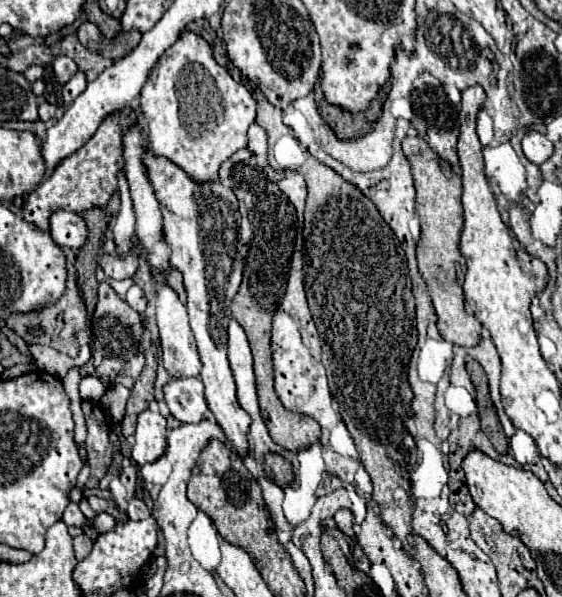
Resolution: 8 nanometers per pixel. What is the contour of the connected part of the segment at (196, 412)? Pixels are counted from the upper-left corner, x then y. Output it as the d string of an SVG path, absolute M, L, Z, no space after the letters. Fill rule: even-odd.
M200 378L172 380L164 386L164 398L172 416L186 424L196 424L208 416L204 384Z

